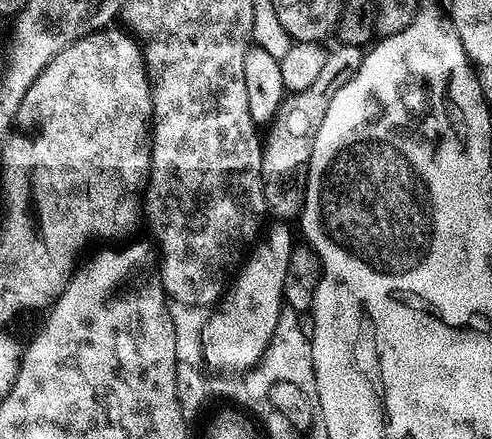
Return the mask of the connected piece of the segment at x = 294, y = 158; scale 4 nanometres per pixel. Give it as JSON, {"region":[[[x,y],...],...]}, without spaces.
{"region":[[[338,43],[337,48],[328,49],[329,57],[323,62],[319,79],[307,86],[307,90],[286,95],[281,101],[281,109],[268,129],[268,138],[261,149],[261,181],[265,183],[265,207],[274,217],[289,222],[300,213],[305,197],[305,183],[309,173],[309,159],[313,149],[313,139],[317,128],[323,126],[323,114],[331,106],[331,98],[339,86],[351,82],[361,65],[362,49],[350,44]]]}

